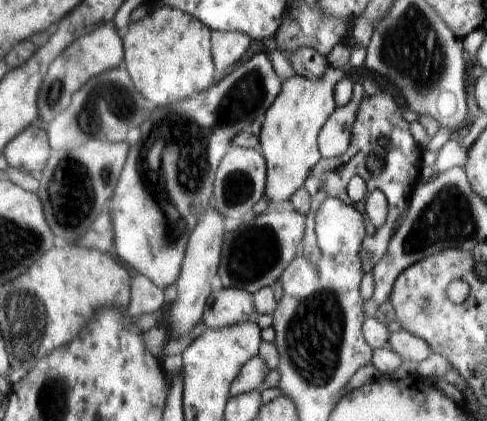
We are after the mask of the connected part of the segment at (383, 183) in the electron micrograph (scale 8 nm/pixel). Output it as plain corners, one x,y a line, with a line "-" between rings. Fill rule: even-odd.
382,90
375,96
365,97
356,112
356,119
352,126
352,137
347,150
336,160
327,160
323,157
312,169
306,178
305,190
310,196
310,210
306,215
306,227
302,246
300,248
299,261
306,264
314,263
319,256
319,248
314,231
314,218
319,205
329,197
340,198
343,202
350,202
347,195
347,183
353,176
361,173
367,183
368,194
374,190
381,190
385,194
388,204
388,213
385,223
381,227
375,227
365,211
366,197
353,206
363,215
366,228
366,237
363,239
360,259
365,273
371,272
373,267
383,258
391,237
407,212
408,202
412,196
415,184
419,182
419,173
422,169
422,153
424,150
413,138
412,132
402,116
401,111
393,98
-
379,137
389,138
393,144
392,150
385,150
379,145

